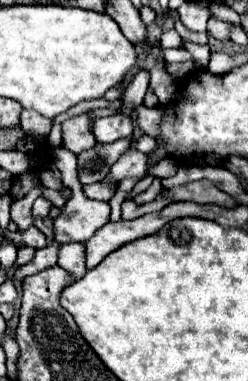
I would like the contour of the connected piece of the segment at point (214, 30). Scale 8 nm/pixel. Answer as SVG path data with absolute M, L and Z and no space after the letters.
M210 18L210 20L208 20L208 32L210 32L216 40L222 40L222 42L228 40L228 24L226 24L226 22L220 22L220 20Z

